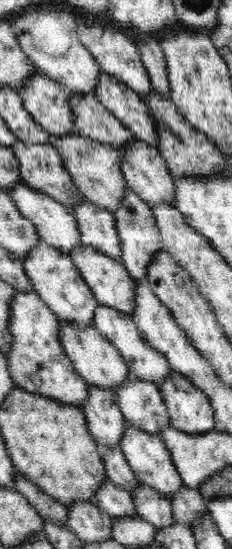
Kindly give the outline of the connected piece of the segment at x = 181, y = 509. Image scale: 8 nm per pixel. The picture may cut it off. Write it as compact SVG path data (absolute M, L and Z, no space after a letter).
M183 485L171 499L173 518L191 528L203 515L208 515L207 502L197 489Z

